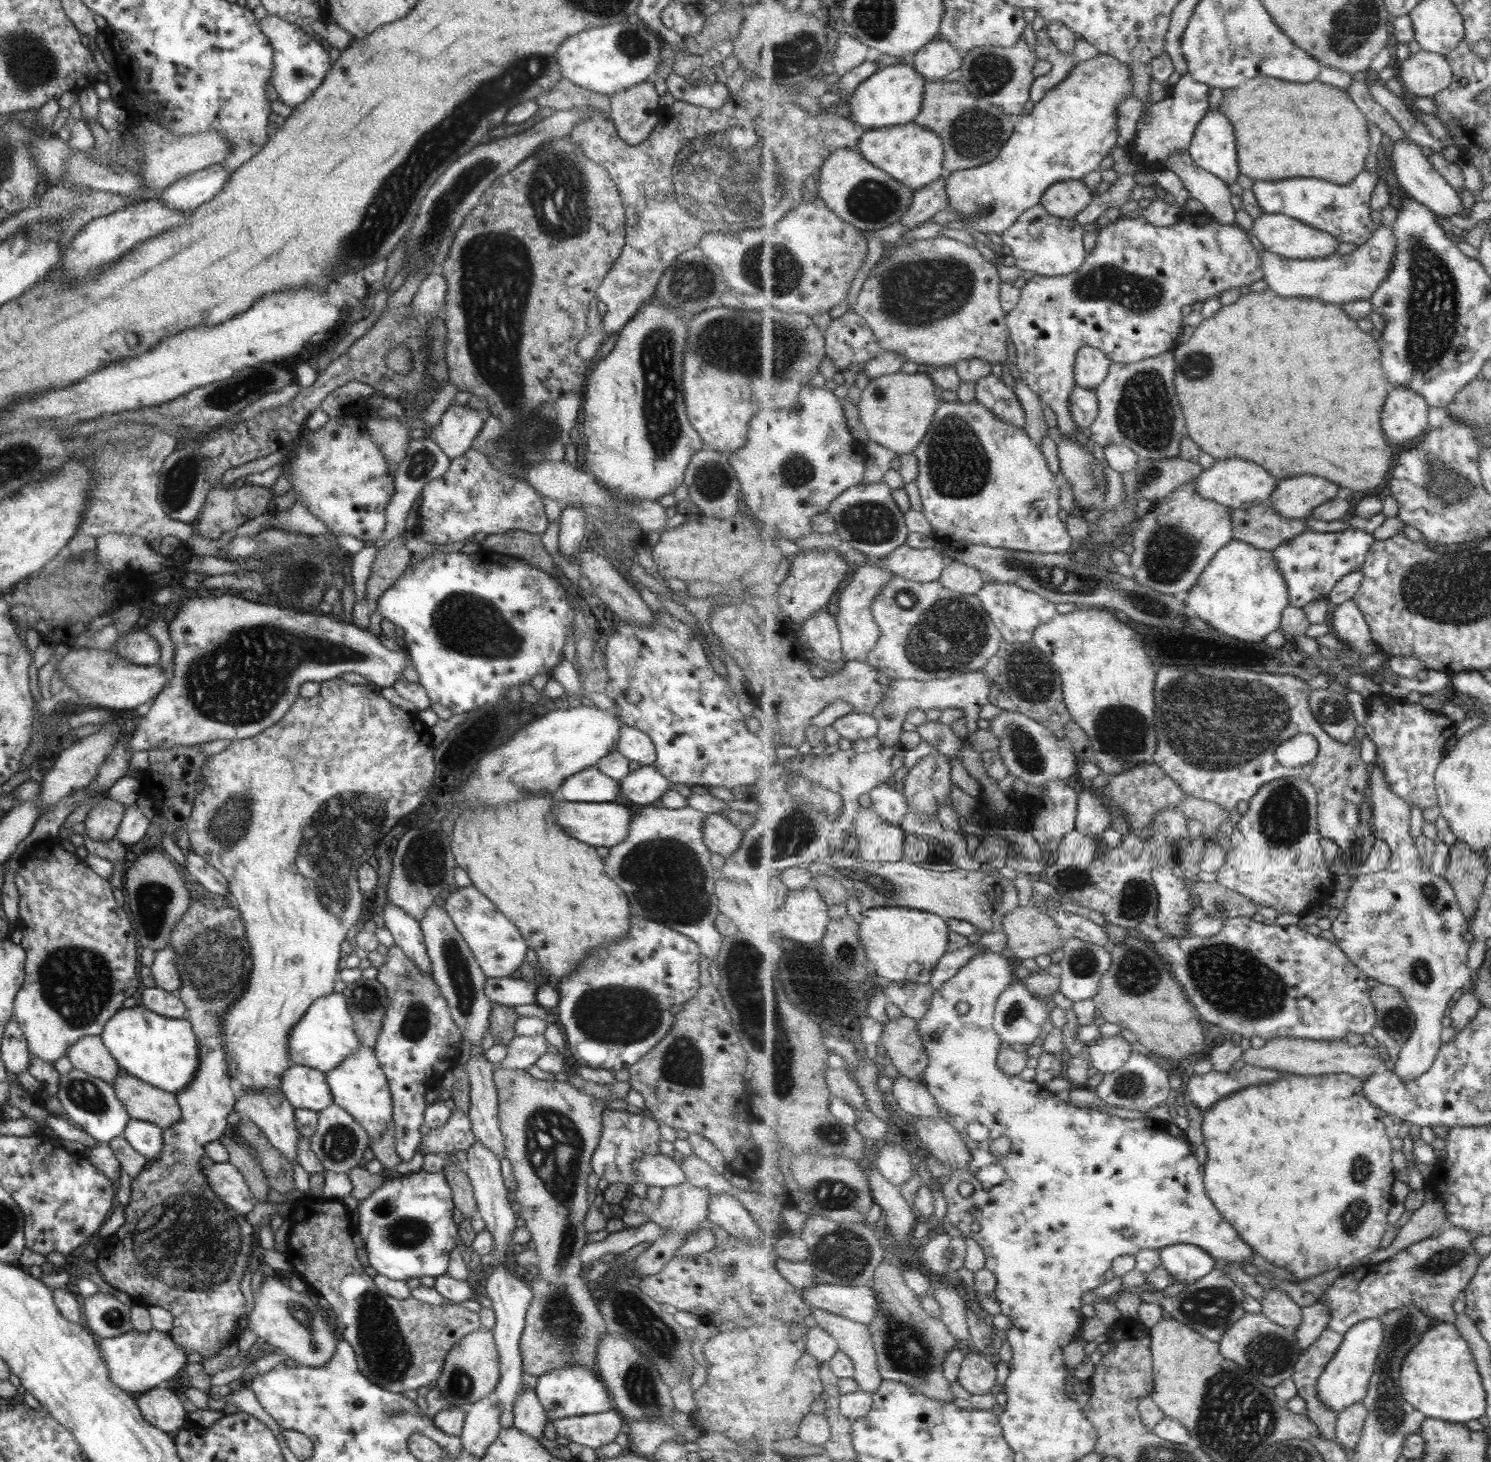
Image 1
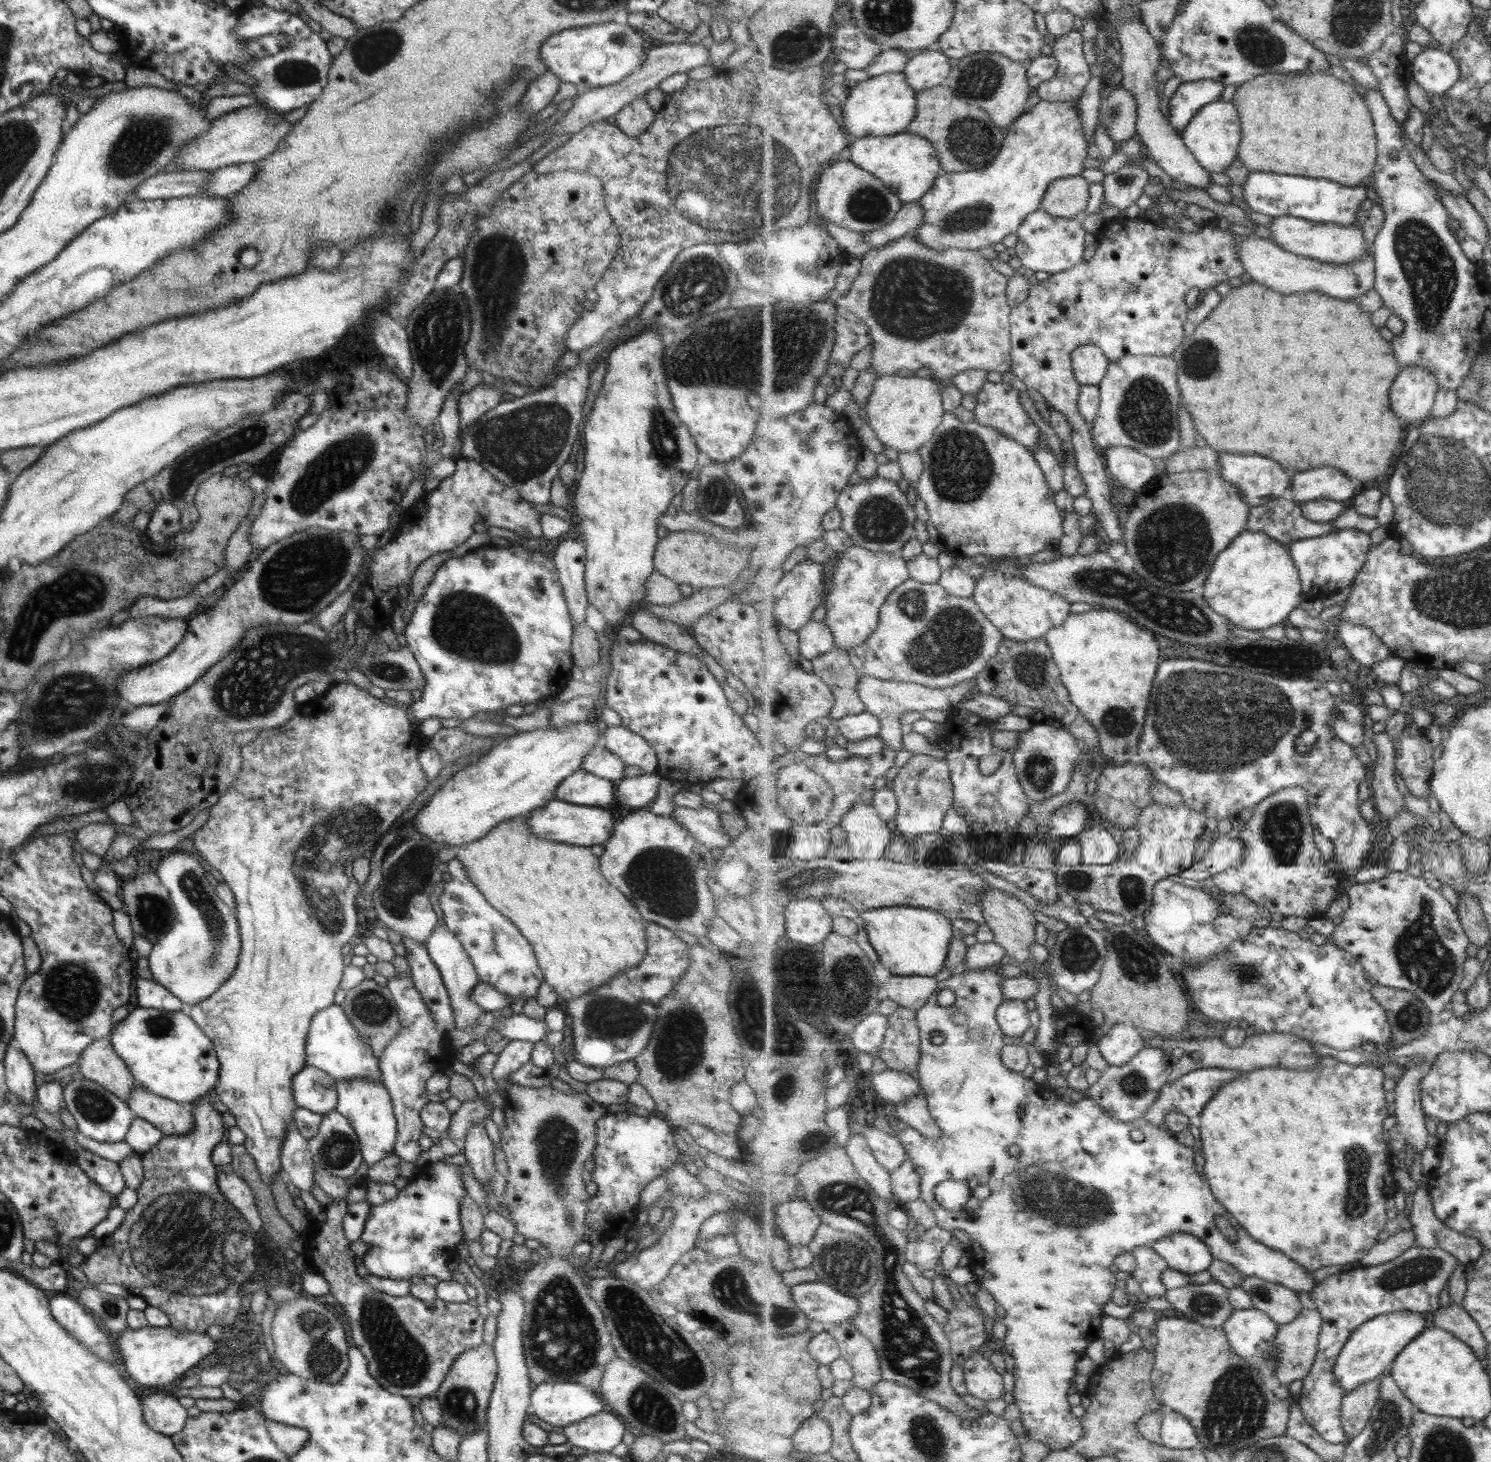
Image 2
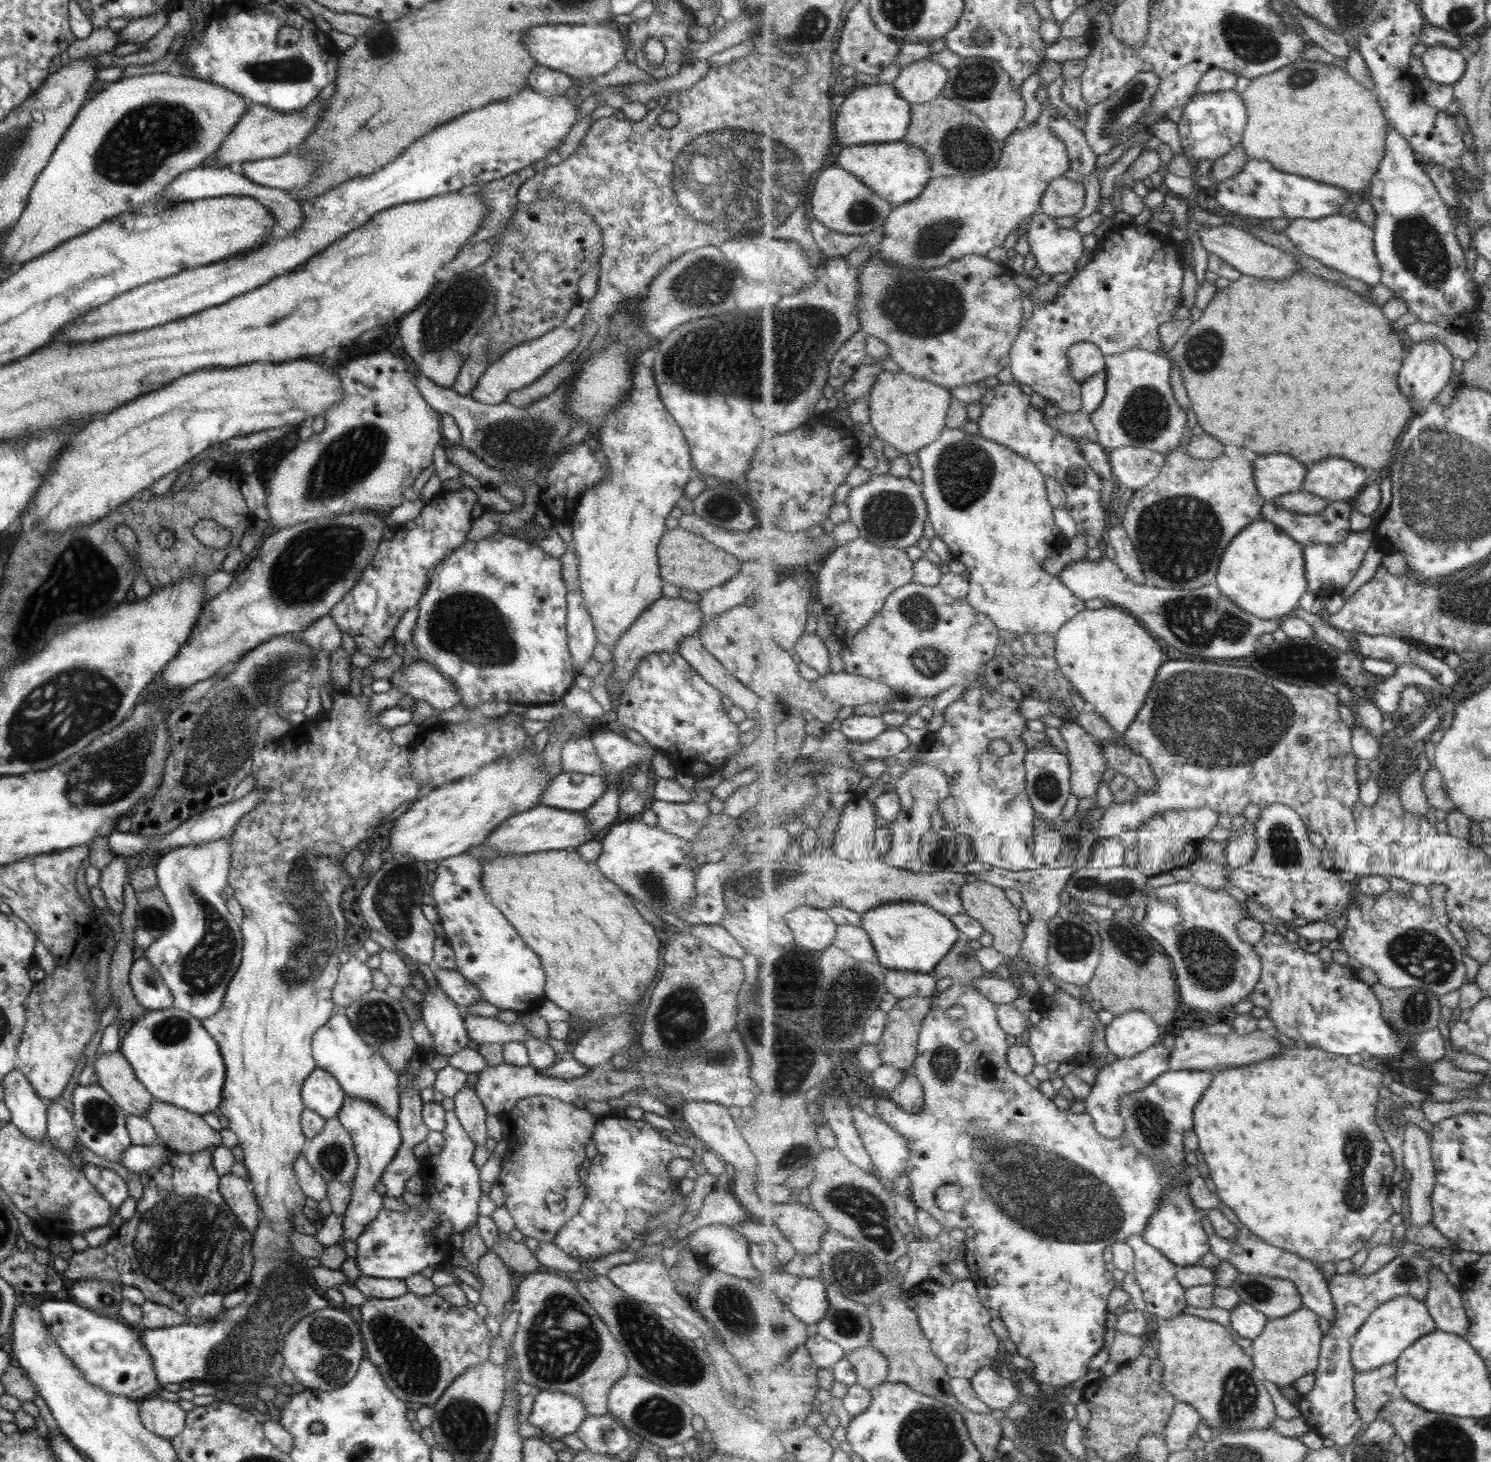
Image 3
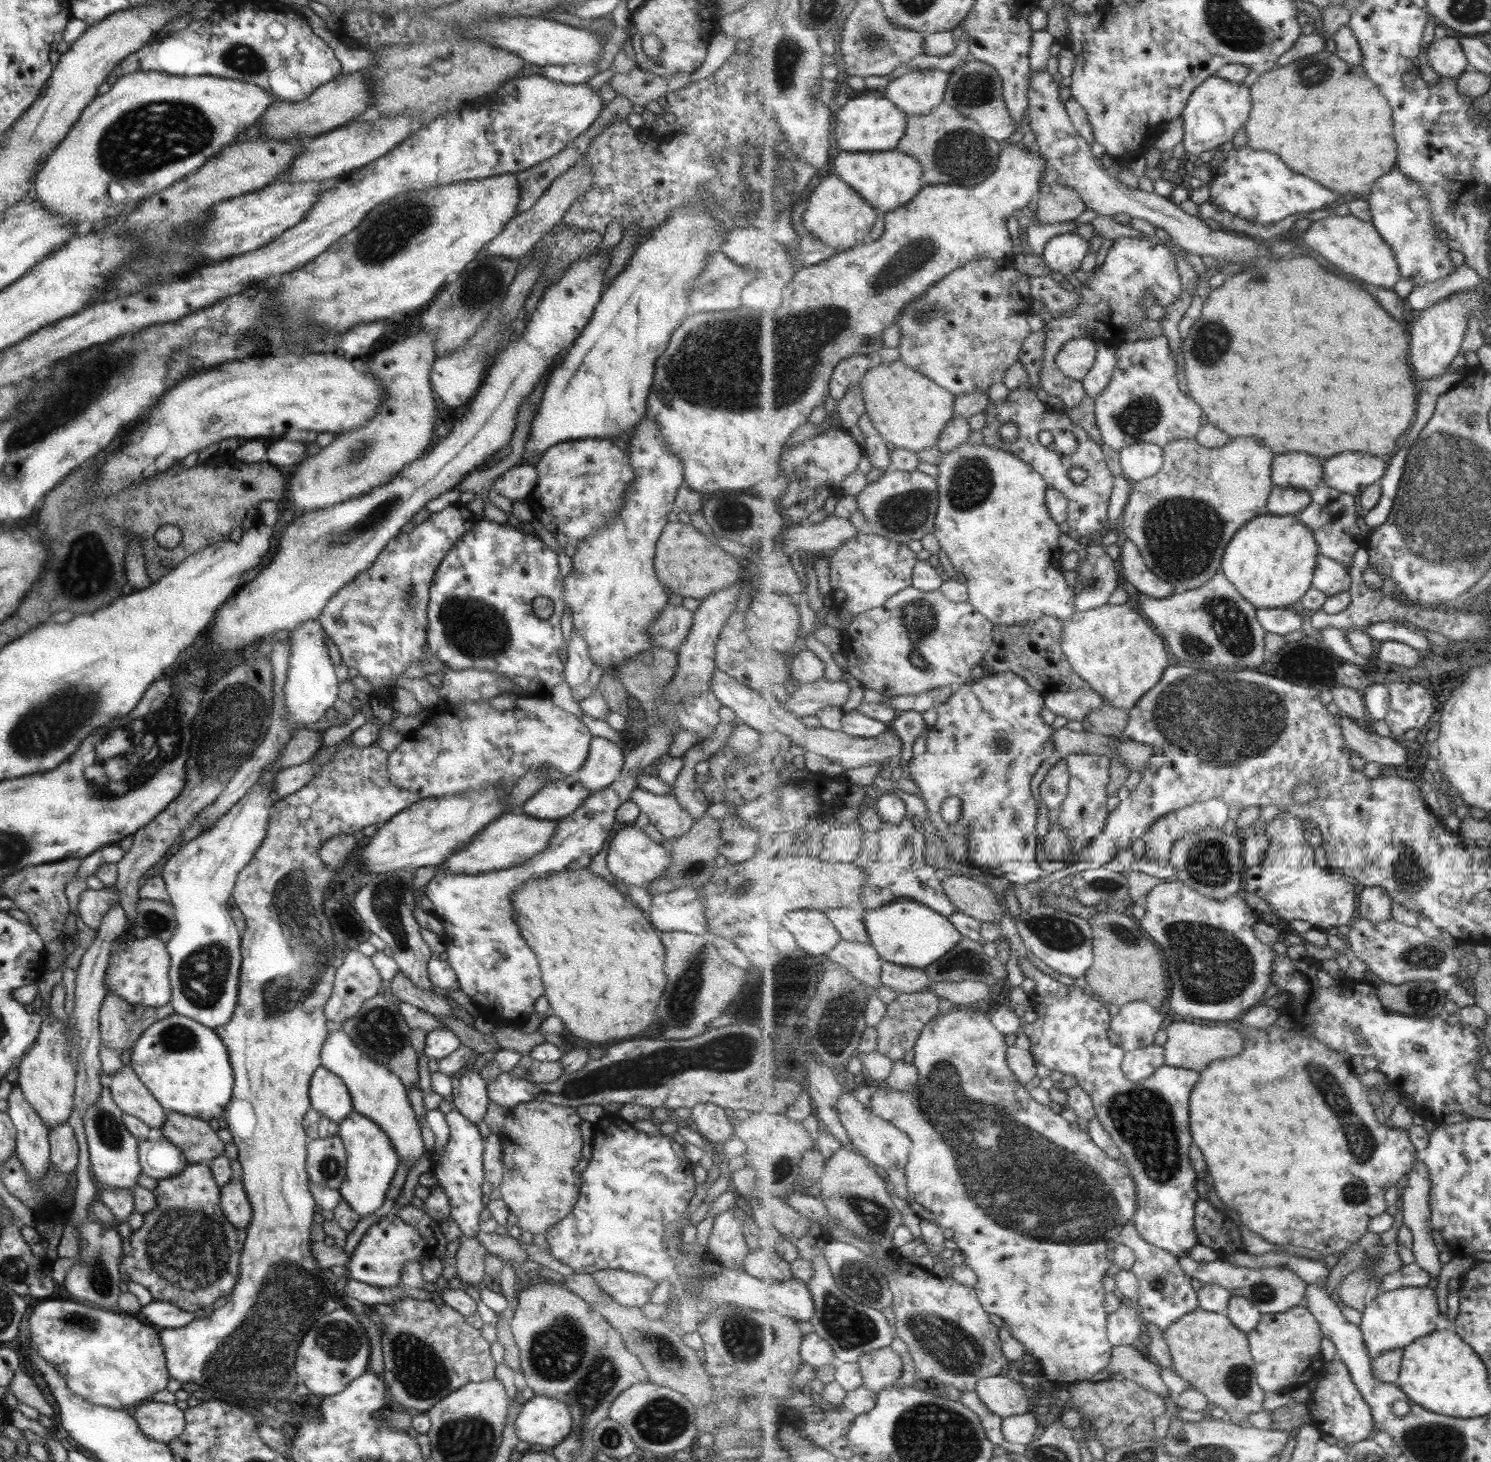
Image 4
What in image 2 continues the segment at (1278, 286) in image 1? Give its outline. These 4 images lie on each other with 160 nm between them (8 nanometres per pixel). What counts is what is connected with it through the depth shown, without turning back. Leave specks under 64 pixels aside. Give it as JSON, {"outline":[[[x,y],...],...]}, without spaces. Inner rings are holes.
{"outline":[[[1255,234],[1248,237],[1238,235],[1238,249],[1245,272],[1251,279],[1273,290],[1281,291],[1283,294],[1316,290],[1335,298],[1348,300],[1354,299],[1356,296],[1363,296],[1369,290],[1376,288],[1376,262],[1372,250],[1368,257],[1352,262],[1353,264],[1332,264],[1293,254],[1293,251],[1285,250],[1271,238],[1261,238]]]}

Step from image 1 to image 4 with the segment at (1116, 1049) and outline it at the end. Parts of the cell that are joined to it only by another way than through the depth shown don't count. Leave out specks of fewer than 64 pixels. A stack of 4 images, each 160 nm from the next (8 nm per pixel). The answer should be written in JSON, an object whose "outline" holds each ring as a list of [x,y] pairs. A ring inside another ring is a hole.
{"outline":[[[1136,1000],[1119,1008],[1109,1027],[1109,1038],[1126,1052],[1153,1045],[1157,1032],[1168,1023],[1163,1010]]]}

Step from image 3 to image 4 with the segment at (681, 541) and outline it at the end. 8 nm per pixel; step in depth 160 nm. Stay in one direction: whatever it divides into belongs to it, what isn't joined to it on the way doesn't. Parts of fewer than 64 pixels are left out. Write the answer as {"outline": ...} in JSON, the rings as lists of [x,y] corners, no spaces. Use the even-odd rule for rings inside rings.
{"outline":[[[680,521],[665,523],[654,548],[653,566],[656,577],[665,586],[665,592],[669,589],[682,598],[701,600],[712,592],[731,586],[737,580],[744,580],[747,567],[739,564],[743,563],[723,552],[718,545],[712,544],[689,523]]]}

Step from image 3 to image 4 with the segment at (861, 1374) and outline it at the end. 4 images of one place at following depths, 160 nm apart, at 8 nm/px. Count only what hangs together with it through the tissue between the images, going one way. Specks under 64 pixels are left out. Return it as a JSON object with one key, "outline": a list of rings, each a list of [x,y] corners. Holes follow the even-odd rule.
{"outline":[[[899,1346],[883,1347],[861,1355],[858,1365],[864,1376],[865,1384],[880,1393],[889,1386],[900,1383],[903,1376],[902,1349]]]}

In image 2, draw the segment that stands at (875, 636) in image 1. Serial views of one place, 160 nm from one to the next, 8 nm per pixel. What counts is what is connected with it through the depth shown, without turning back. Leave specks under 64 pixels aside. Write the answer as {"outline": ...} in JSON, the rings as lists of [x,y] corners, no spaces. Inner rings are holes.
{"outline":[[[855,544],[836,555],[831,563],[833,571],[824,603],[826,618],[823,621],[832,631],[836,646],[849,652],[865,644],[875,633],[880,625],[881,607],[900,584],[911,578],[911,574],[908,561],[903,560],[899,553],[877,552]]]}

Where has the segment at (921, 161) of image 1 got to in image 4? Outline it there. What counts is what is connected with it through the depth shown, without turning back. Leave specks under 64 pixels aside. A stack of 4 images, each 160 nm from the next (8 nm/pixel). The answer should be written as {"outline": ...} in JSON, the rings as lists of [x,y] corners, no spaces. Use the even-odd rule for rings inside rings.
{"outline":[[[898,149],[889,152],[841,151],[835,160],[835,174],[852,186],[873,209],[886,213],[908,205],[924,188],[924,171],[912,155]]]}

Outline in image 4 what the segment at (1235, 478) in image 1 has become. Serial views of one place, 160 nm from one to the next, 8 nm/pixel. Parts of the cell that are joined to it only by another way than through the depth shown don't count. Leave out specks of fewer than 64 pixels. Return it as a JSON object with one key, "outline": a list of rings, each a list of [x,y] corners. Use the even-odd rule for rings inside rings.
{"outline":[[[1303,452],[1279,454],[1273,461],[1273,482],[1277,486],[1301,487],[1312,491],[1324,482],[1324,460]]]}

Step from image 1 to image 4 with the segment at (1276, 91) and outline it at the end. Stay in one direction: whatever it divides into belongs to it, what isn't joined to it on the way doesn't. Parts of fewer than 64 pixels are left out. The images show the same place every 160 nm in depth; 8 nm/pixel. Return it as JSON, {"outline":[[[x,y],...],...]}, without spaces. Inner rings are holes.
{"outline":[[[1325,50],[1309,58],[1275,67],[1251,86],[1252,112],[1246,124],[1249,147],[1273,150],[1299,174],[1315,179],[1339,195],[1371,194],[1376,182],[1391,174],[1398,161],[1399,144],[1395,138],[1392,106],[1363,66],[1349,64],[1336,52]]]}

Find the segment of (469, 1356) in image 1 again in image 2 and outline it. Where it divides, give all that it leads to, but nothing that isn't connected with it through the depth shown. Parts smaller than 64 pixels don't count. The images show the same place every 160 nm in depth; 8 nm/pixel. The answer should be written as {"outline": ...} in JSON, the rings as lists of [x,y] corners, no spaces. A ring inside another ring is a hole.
{"outline":[[[481,1341],[477,1346],[459,1353],[449,1372],[433,1396],[441,1407],[440,1424],[453,1429],[460,1440],[486,1424],[486,1408],[496,1378],[496,1360],[492,1345]]]}

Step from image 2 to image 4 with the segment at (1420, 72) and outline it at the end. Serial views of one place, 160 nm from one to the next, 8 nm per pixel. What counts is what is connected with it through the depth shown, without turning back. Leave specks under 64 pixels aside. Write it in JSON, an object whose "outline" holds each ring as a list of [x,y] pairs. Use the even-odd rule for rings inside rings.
{"outline":[[[1445,36],[1429,45],[1428,62],[1437,75],[1459,78],[1470,69],[1460,38]]]}

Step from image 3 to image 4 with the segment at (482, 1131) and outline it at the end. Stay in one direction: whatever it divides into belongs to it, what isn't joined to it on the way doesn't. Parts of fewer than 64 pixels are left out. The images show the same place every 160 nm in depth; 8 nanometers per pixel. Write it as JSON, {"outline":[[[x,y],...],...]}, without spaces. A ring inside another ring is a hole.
{"outline":[[[470,1067],[457,1078],[451,1078],[453,1096],[452,1109],[461,1114],[469,1123],[476,1125],[484,1121],[489,1096],[486,1092],[486,1083],[479,1073]]]}

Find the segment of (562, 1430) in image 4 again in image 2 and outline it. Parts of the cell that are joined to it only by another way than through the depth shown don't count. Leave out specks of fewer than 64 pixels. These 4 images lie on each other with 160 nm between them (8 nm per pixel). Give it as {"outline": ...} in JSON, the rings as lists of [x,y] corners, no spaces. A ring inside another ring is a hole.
{"outline":[[[547,1382],[531,1391],[529,1409],[539,1420],[561,1429],[606,1407],[597,1392],[577,1382]]]}

